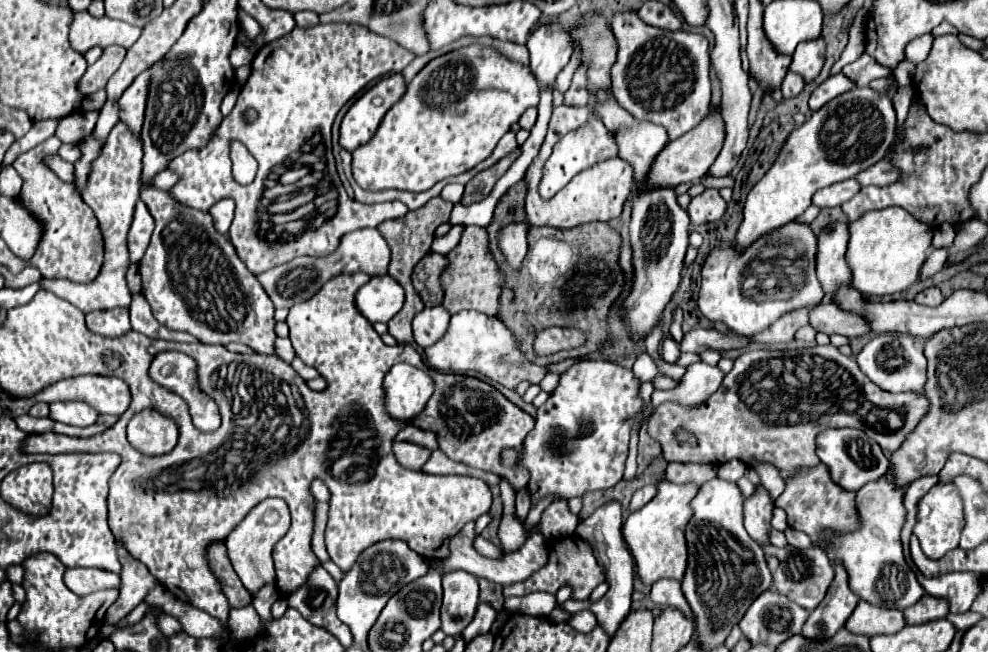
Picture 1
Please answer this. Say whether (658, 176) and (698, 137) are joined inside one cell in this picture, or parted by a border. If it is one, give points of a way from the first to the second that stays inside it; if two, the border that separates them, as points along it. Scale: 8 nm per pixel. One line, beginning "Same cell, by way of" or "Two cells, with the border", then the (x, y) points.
Same cell, by way of (678, 159)

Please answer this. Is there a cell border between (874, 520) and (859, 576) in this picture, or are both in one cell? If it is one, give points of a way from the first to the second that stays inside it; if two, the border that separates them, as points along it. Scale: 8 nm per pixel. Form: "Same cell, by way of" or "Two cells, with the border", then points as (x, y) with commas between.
Same cell, by way of (867, 534)

